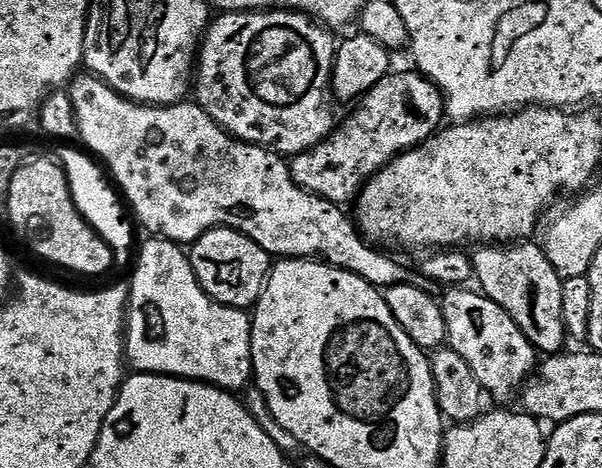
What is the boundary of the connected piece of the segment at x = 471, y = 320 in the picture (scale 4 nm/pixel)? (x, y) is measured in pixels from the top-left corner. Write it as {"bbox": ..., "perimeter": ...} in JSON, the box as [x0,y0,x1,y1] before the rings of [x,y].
{"bbox":[442,287,538,401],"perimeter":[[[452,287],[442,297],[444,306],[444,322],[448,332],[447,344],[466,363],[470,363],[470,371],[478,375],[478,383],[482,383],[485,394],[497,397],[500,401],[508,401],[521,392],[522,386],[533,376],[538,365],[538,350],[526,339],[526,335],[494,303],[479,291],[471,293],[468,287]]]}

